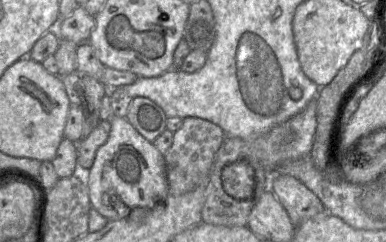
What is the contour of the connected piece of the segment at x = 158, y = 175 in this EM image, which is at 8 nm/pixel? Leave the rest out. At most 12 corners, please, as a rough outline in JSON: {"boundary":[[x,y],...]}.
{"boundary":[[113,114],[88,173],[108,221],[164,203],[164,155]]}

